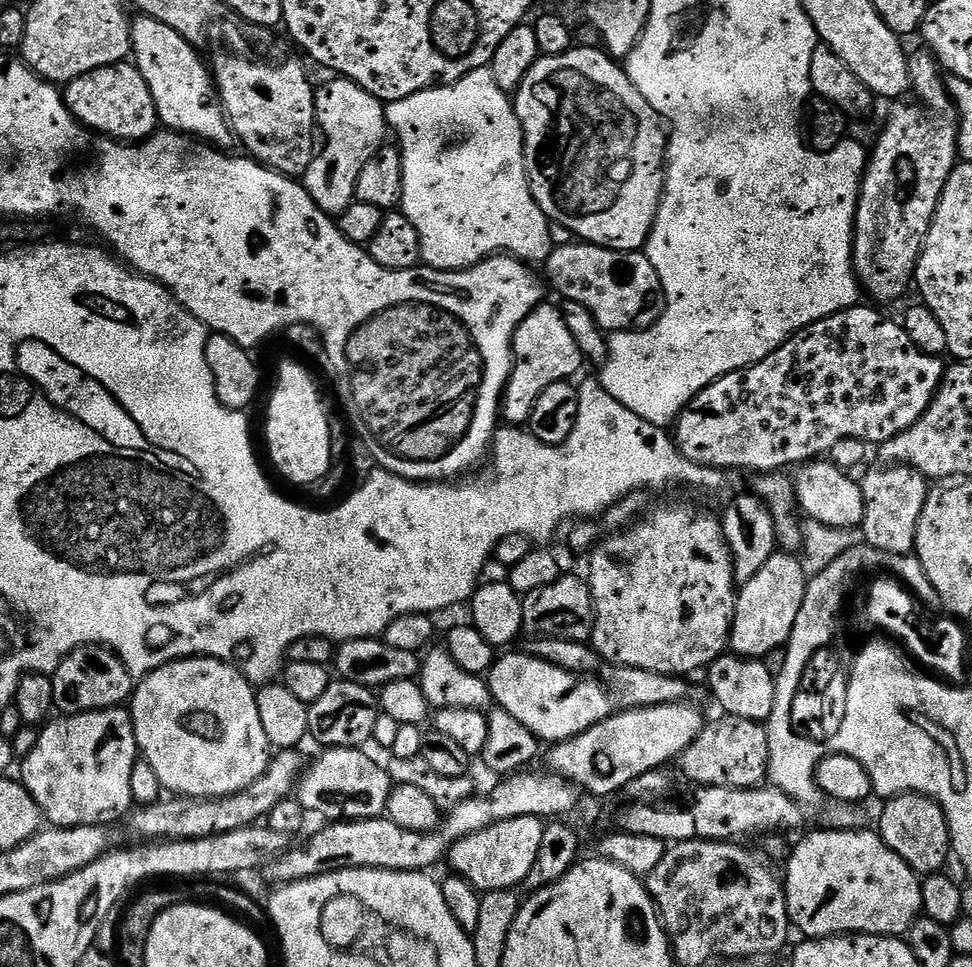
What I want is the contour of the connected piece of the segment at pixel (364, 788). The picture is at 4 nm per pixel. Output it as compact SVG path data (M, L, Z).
M324 748L321 756L316 761L307 765L306 771L300 778L300 783L295 789L295 799L302 802L308 813L325 816L328 822L337 820L375 820L386 813L386 802L390 798L394 787L393 780L383 763L379 764L372 756L367 756L367 751L358 748Z

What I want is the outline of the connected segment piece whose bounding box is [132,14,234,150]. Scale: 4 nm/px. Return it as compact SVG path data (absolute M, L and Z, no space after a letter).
M139 15L132 23L132 58L155 100L157 121L167 130L194 137L226 150L234 142L232 129L220 105L209 65L200 58L195 45L186 42L173 27Z

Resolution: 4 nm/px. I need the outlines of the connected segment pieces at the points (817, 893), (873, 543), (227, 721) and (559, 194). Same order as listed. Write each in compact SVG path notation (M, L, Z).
M823 830L824 832L812 832L796 849L792 852L792 857L788 860L788 877L783 877L784 897L788 903L788 919L791 927L801 932L804 938L823 938L825 936L839 936L841 934L863 934L865 936L890 936L893 938L903 937L912 929L912 923L920 919L922 915L922 890L920 889L922 880L917 872L894 850L890 850L884 845L883 840L875 831L860 832L861 830Z
M906 464L879 467L870 469L859 481L864 499L865 545L882 550L887 557L906 556L916 547L918 518L922 518L922 506L926 506L930 481Z
M189 658L187 660L173 660L170 664L164 664L155 668L143 677L135 685L130 697L130 711L132 714L132 727L136 729L136 747L139 755L150 766L154 766L154 774L158 774L158 782L165 793L173 796L193 796L194 798L218 798L238 794L250 786L268 768L270 759L270 745L266 738L266 730L262 730L262 718L258 718L258 702L256 701L257 689L242 673L232 664L226 664L223 660L211 658Z
M573 46L566 54L541 56L514 93L516 117L524 135L528 185L553 225L561 224L585 244L638 252L647 245L664 196L666 132L660 129L661 117L638 94L627 71L596 48Z

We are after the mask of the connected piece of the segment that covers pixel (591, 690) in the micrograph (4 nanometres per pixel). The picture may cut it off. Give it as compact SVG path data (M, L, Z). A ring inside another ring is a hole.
M527 654L519 655L501 655L497 659L486 673L488 689L492 692L493 701L510 714L514 714L514 718L525 724L536 735L537 740L569 740L612 715L613 697L599 679L567 672L550 662Z

